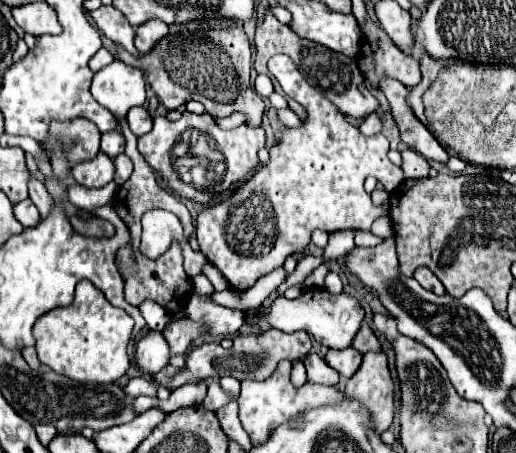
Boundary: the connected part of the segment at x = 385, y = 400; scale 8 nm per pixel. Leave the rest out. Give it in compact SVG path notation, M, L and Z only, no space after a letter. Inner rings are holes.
M370 352L358 372L346 382L346 396L366 406L378 434L390 428L394 418L394 382L390 378L386 354Z

